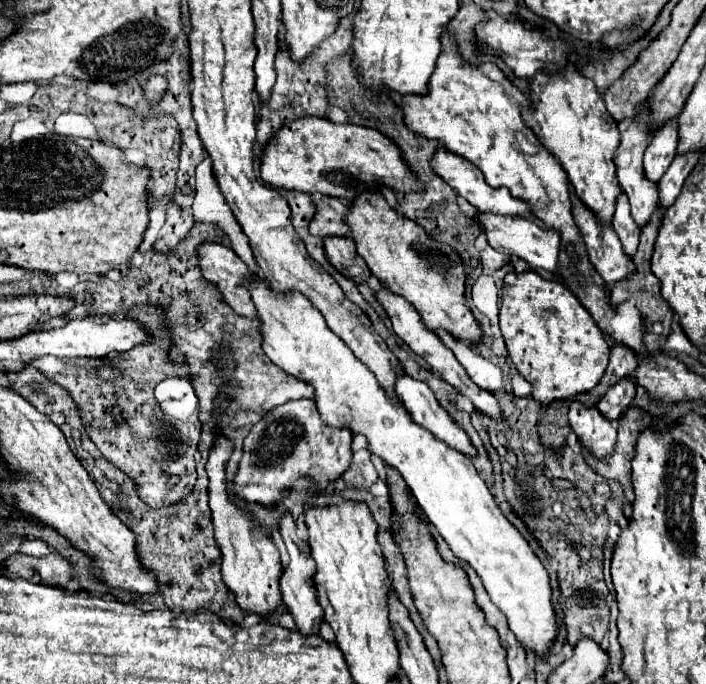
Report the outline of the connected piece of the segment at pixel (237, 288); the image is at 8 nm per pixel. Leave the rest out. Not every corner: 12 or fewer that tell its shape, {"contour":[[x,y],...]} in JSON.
{"contour":[[222,244],[198,248],[204,278],[228,306],[256,318],[248,264]]}

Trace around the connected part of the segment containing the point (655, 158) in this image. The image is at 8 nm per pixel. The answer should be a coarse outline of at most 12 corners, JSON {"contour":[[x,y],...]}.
{"contour":[[678,118],[652,134],[646,178],[658,182],[676,156]]}

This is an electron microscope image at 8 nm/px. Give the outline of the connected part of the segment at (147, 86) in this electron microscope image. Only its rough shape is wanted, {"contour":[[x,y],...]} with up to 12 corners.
{"contour":[[162,76],[144,80],[142,88],[150,100],[160,100],[166,90]]}

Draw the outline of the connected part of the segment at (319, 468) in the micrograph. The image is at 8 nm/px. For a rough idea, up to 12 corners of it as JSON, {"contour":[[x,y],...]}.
{"contour":[[316,400],[252,426],[234,494],[272,506],[300,476],[336,480],[352,432]]}

